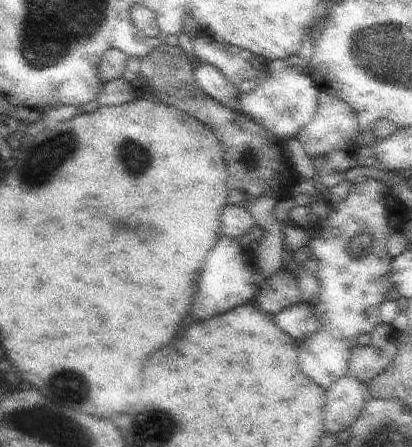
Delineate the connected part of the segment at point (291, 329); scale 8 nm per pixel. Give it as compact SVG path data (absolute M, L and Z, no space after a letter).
M297 302L273 317L277 327L294 340L313 335L317 330L320 330L318 317L311 303Z

